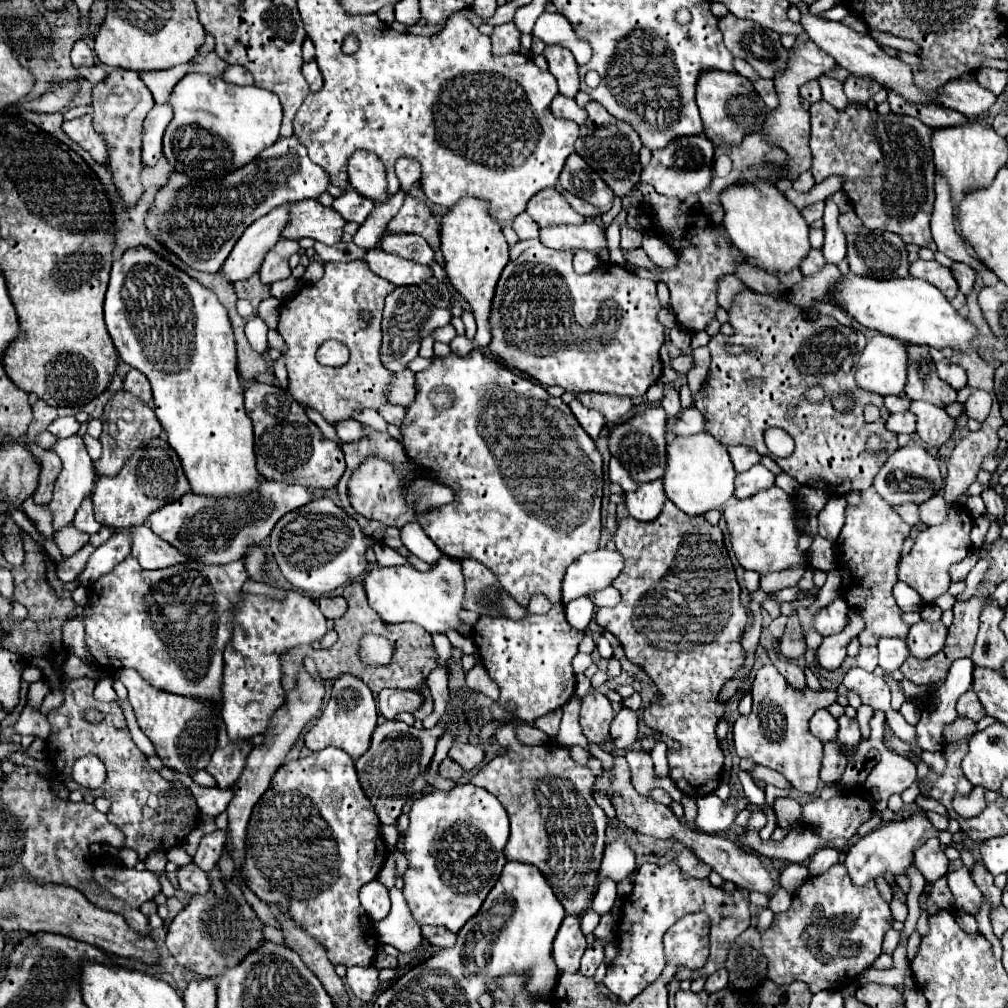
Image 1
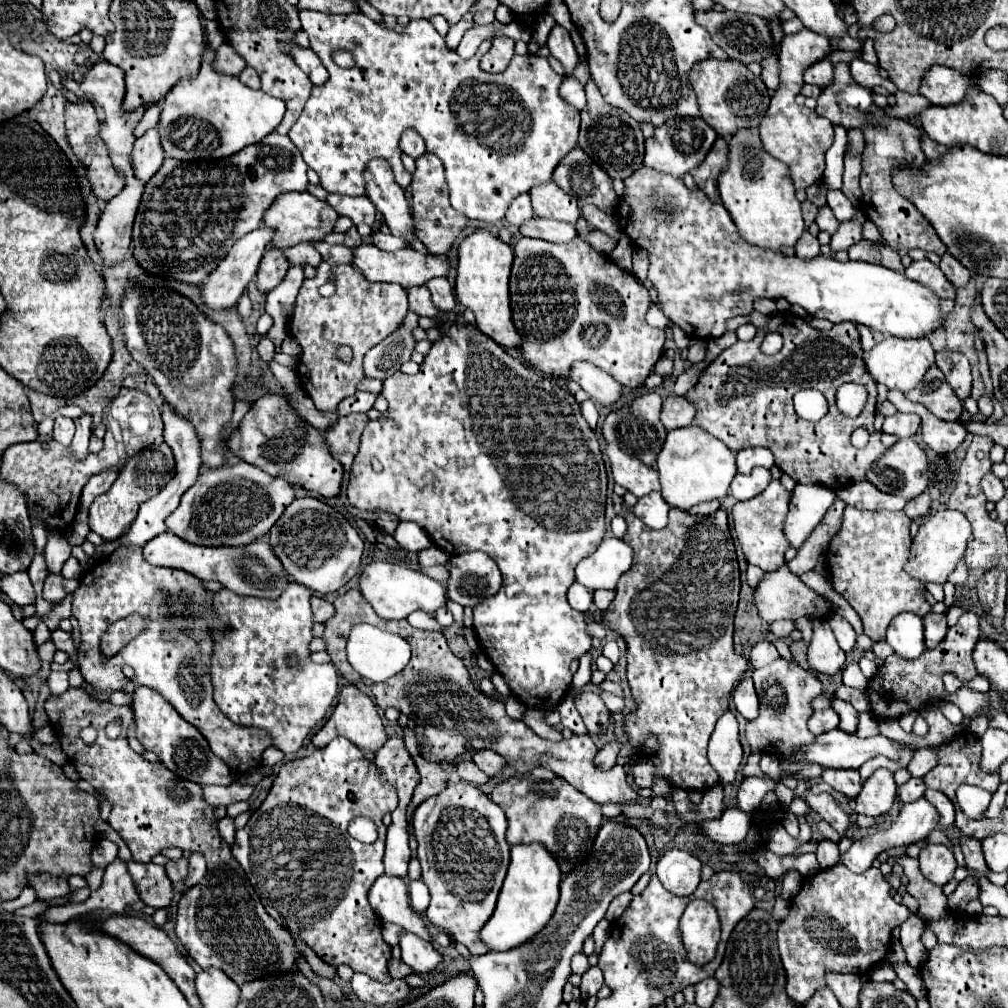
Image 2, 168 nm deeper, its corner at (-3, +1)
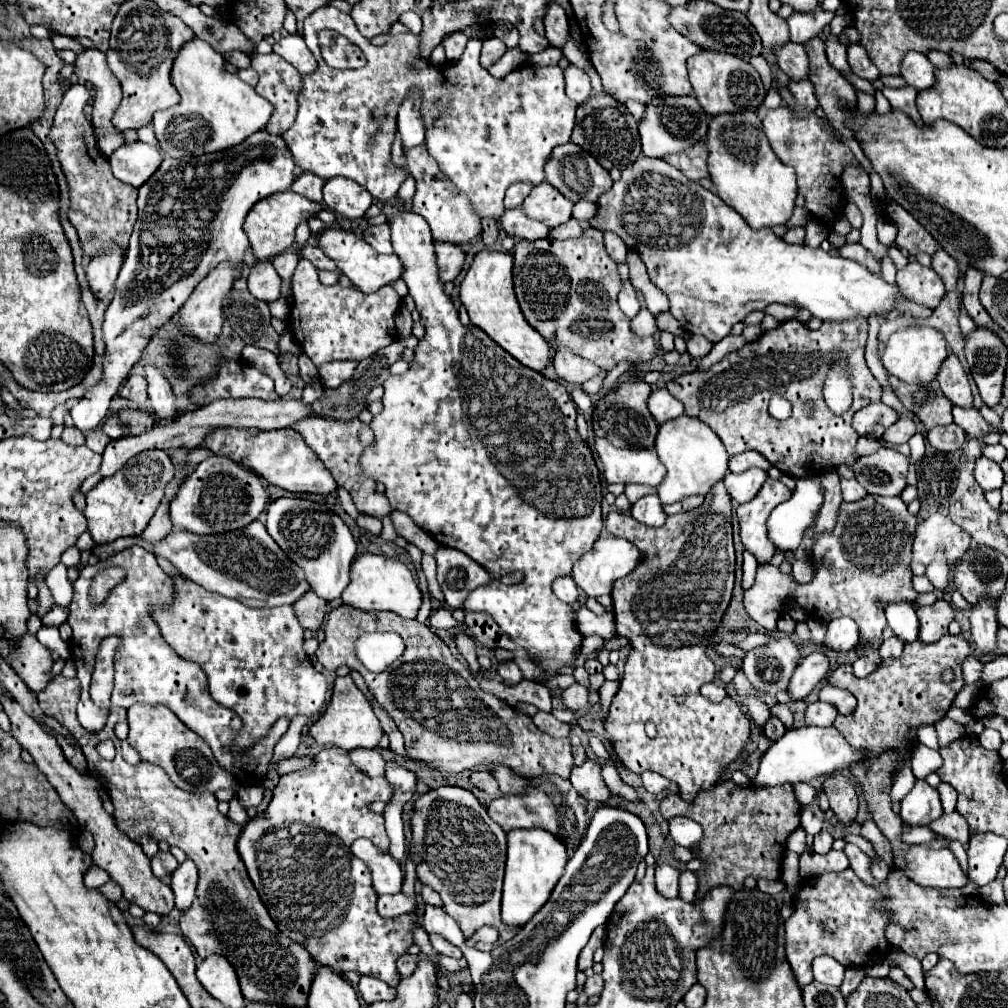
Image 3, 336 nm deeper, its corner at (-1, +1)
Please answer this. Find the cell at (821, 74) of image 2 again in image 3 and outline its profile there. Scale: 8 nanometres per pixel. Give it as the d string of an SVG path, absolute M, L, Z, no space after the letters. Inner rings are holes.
M788 41L786 45L782 47L776 47L774 49L774 55L776 55L776 63L778 67L794 81L800 81L800 79L806 79L808 73L810 73L810 63L808 63L808 55L804 51L804 45L798 45L798 43L792 43Z

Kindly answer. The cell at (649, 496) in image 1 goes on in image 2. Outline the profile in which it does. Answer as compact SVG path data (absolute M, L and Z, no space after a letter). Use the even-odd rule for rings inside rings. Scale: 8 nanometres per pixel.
M652 491L638 499L638 503L634 505L634 515L652 529L664 529L668 523L668 509L670 505L664 501L660 491Z

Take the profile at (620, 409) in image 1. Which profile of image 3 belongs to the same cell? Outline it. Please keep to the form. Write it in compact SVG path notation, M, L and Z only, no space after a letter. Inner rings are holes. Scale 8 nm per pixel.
M556 343L556 353L554 353L552 363L554 363L560 379L564 379L568 383L576 383L576 385L582 385L584 381L592 379L598 373L598 367L592 361L588 361L580 355L574 355L574 351L560 347L558 343Z

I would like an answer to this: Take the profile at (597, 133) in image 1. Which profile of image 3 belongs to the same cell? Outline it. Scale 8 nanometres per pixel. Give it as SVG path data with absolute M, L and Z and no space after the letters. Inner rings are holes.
M568 37L562 53L566 55L566 59L574 65L580 65L592 79L592 93L590 97L578 105L576 109L576 127L572 133L572 141L576 145L580 145L582 149L586 149L588 153L592 153L592 157L596 157L596 161L600 161L600 165L604 169L624 169L624 165L632 165L632 161L636 161L636 157L640 155L640 135L638 135L638 123L636 119L630 115L630 111L616 99L612 99L608 93L604 93L602 89L602 81L600 75L596 73L596 69L592 67L592 63L584 57L584 53L576 47L574 39Z

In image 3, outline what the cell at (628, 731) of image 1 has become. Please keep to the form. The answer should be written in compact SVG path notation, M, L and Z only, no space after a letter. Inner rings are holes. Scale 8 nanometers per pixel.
M584 761L582 765L576 765L572 769L570 781L584 799L606 803L612 795L600 775L600 765L596 761Z

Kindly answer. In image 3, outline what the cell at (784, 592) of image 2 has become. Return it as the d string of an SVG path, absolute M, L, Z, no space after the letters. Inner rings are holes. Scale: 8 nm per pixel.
M866 495L852 503L842 503L836 527L828 533L816 533L812 543L812 567L814 579L810 583L796 583L789 575L780 573L772 565L760 565L754 585L744 593L744 607L748 615L766 631L776 631L776 621L780 611L784 609L786 599L798 603L810 617L824 619L824 623L838 619L838 617L852 617L860 627L862 641L876 641L882 637L882 629L886 627L884 609L880 603L914 603L916 591L912 587L912 541L916 533L916 515L910 515L906 503L896 497L882 497L882 495Z

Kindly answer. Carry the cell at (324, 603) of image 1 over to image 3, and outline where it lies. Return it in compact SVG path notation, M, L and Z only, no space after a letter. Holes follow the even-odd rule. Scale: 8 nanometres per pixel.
M308 591L302 599L294 603L294 611L300 619L300 625L310 631L318 631L324 623L326 615L326 601L320 599L314 591Z

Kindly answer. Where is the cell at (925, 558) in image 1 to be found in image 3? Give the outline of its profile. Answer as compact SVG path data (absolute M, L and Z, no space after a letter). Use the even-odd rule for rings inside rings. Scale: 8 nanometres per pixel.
M940 513L930 515L916 529L914 549L912 549L914 557L912 557L912 565L910 565L914 575L924 575L926 567L932 563L932 559L936 555L938 543L944 543L946 559L950 565L954 565L968 551L970 537L960 525L956 525L948 517L944 517Z

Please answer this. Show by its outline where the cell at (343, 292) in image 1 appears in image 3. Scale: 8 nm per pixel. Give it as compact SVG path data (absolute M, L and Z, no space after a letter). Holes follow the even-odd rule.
M300 259L292 279L292 291L294 307L288 317L288 331L316 367L338 359L362 361L390 345L396 337L394 317L400 307L400 297L390 285L370 295L342 285L326 287L318 279L318 269Z

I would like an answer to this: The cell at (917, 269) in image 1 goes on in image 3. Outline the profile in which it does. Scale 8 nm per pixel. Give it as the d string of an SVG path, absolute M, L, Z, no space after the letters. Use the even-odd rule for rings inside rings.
M912 261L904 269L896 271L896 283L906 299L928 309L934 309L946 293L940 275L930 267L922 267L918 261Z

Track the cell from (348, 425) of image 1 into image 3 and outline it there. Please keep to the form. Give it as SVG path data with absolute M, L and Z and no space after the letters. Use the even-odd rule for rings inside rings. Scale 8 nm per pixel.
M282 397L278 401L260 401L260 399L220 399L214 401L206 407L200 407L196 411L188 411L184 415L180 415L176 421L168 423L168 425L156 425L152 429L148 429L146 433L140 435L132 435L132 437L122 437L122 439L114 439L108 443L104 455L102 455L102 467L100 467L100 475L108 477L114 475L118 469L122 469L122 465L138 455L140 451L148 451L148 449L178 449L180 445L186 449L196 449L204 437L212 431L212 429L220 429L220 427L252 427L252 429L260 429L260 431L274 431L274 429L284 429L294 425L300 419L312 417L312 409L310 405L302 403L300 399L292 399L292 397Z

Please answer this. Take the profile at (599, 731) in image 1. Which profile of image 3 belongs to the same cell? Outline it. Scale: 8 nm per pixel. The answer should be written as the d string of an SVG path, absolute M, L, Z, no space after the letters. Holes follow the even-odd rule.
M574 683L560 693L560 699L562 699L566 709L572 709L572 711L586 709L588 707L588 689L584 685Z

